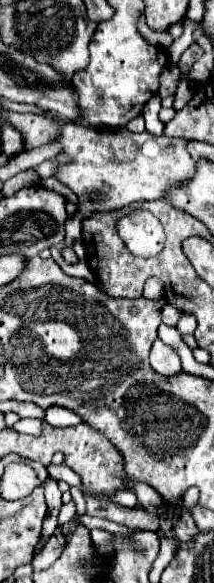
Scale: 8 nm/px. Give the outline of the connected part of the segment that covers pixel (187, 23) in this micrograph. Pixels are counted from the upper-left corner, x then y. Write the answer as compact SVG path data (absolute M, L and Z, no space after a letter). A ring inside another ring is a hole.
M188 18L184 20L184 29L182 35L168 48L171 64L177 65L184 51L192 43L194 43L193 32L197 27L197 24L198 22L189 20Z

